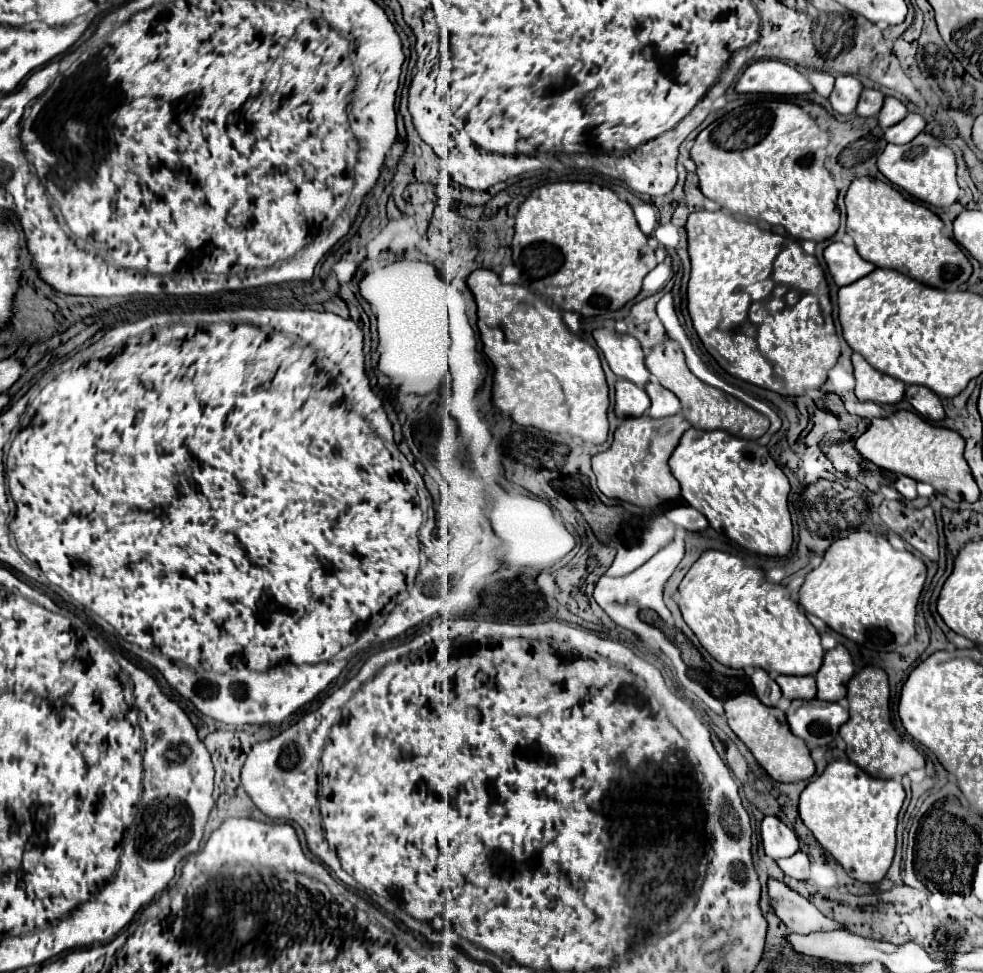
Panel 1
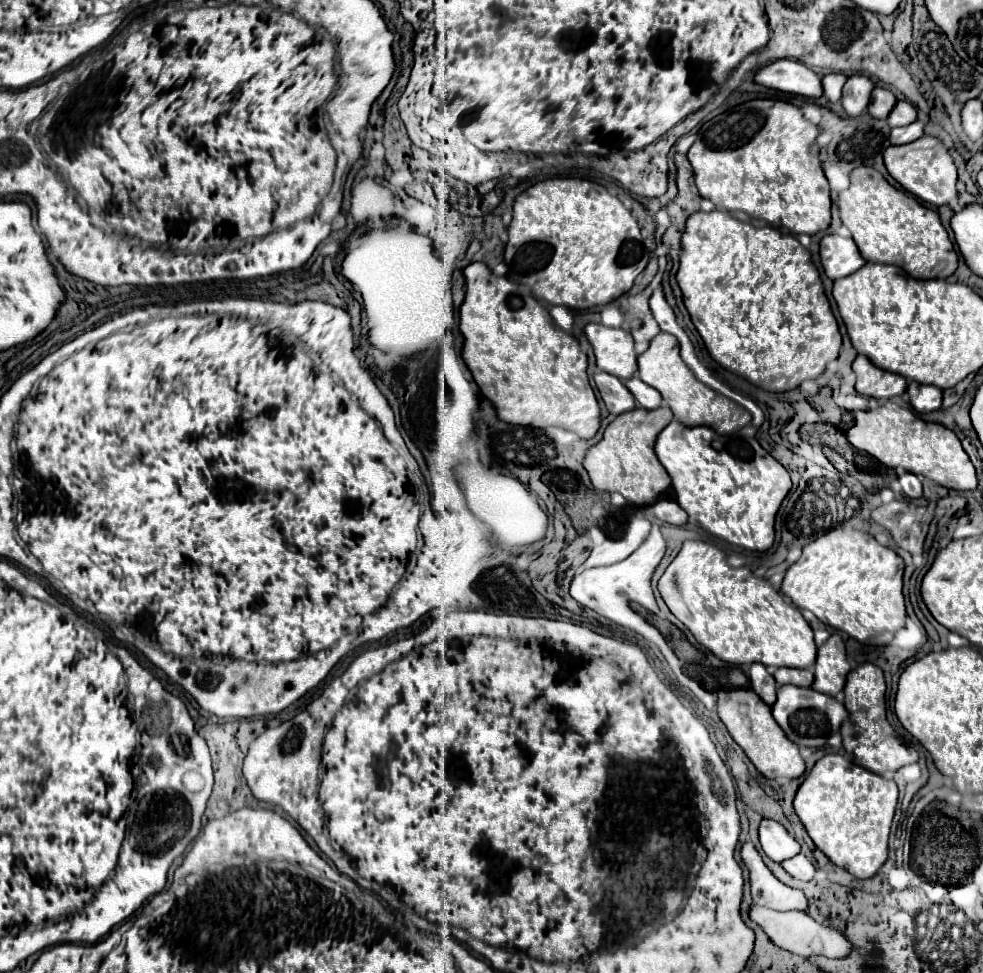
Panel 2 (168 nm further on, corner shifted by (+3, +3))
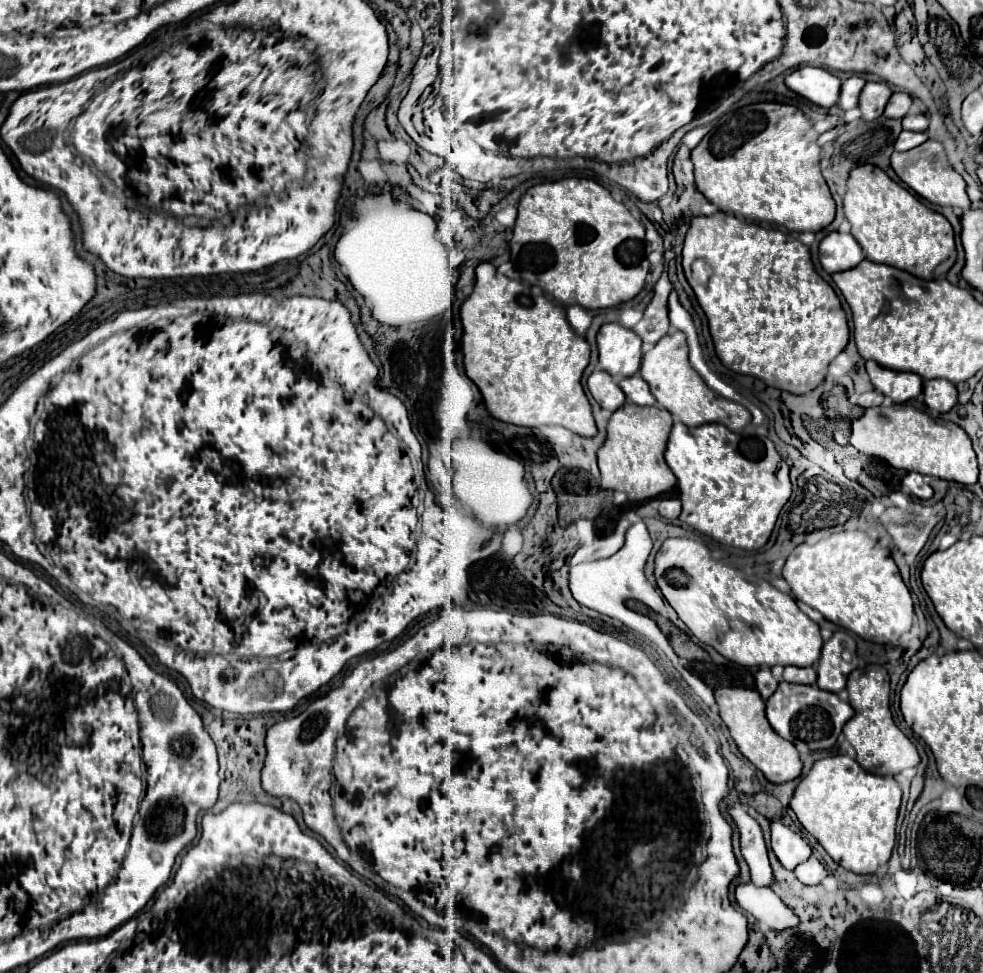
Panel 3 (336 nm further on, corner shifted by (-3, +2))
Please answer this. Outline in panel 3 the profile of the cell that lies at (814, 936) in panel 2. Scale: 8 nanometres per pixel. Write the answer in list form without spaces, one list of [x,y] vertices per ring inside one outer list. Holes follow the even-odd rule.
[[[752,883],[738,885],[736,901],[746,913],[758,919],[760,929],[772,929],[776,933],[782,933],[800,925],[800,917],[772,889],[756,887]]]

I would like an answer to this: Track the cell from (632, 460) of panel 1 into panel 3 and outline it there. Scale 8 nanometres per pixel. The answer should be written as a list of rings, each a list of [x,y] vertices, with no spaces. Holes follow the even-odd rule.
[[[634,403],[622,405],[608,421],[608,435],[604,445],[598,451],[598,467],[602,473],[602,487],[624,491],[630,501],[644,503],[658,495],[650,493],[666,493],[676,481],[674,473],[666,469],[666,461],[662,457],[668,433],[674,425],[674,417],[660,407],[640,407]]]

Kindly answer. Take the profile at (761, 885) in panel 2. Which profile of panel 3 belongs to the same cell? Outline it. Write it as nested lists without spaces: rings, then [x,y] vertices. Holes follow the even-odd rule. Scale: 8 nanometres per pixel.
[[[734,805],[728,809],[732,819],[736,821],[740,829],[740,847],[742,847],[742,857],[746,859],[750,873],[752,873],[752,883],[758,887],[772,887],[774,883],[774,873],[768,861],[768,851],[764,845],[762,829],[760,825],[746,813],[742,811],[740,805]]]

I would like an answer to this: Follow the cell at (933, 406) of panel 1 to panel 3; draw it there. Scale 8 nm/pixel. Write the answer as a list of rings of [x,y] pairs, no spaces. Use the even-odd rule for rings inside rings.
[[[946,379],[924,381],[924,403],[936,413],[946,413],[956,405],[956,387]]]

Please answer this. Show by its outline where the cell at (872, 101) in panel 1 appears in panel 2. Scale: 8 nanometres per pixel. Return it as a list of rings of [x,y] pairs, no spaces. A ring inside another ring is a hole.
[[[874,88],[872,92],[872,100],[870,100],[870,106],[868,106],[868,114],[872,118],[878,118],[878,120],[886,120],[888,114],[892,112],[892,108],[896,106],[898,98],[886,90],[886,88]]]

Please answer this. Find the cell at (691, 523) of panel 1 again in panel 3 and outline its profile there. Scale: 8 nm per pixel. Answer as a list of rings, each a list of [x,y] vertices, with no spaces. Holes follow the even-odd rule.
[[[660,499],[658,511],[666,519],[678,519],[680,513],[682,513],[682,505],[680,505],[678,499]]]

